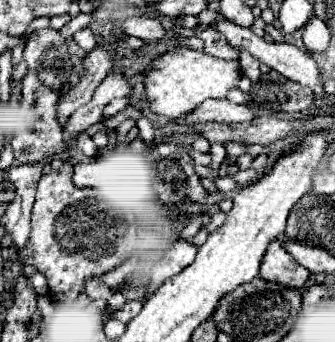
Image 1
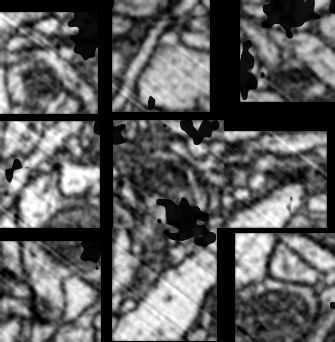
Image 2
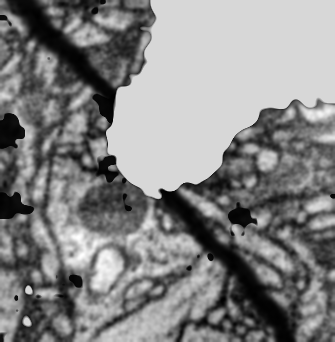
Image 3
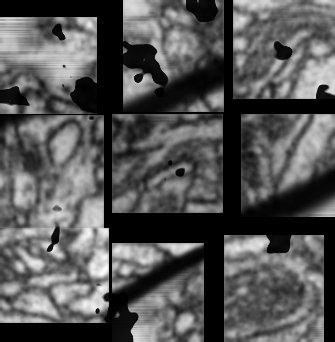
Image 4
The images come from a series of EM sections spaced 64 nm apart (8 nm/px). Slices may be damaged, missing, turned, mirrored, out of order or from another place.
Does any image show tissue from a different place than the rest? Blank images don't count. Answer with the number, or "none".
none

